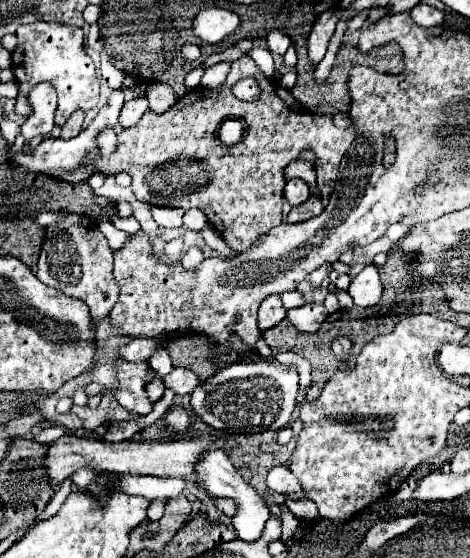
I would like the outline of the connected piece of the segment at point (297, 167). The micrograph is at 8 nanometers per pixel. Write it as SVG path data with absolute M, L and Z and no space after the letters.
M292 161L292 163L284 169L284 177L286 177L286 179L304 179L306 183L310 183L312 193L320 197L318 187L316 187L316 175L314 175L314 169L312 169L310 163L306 163L306 161Z

